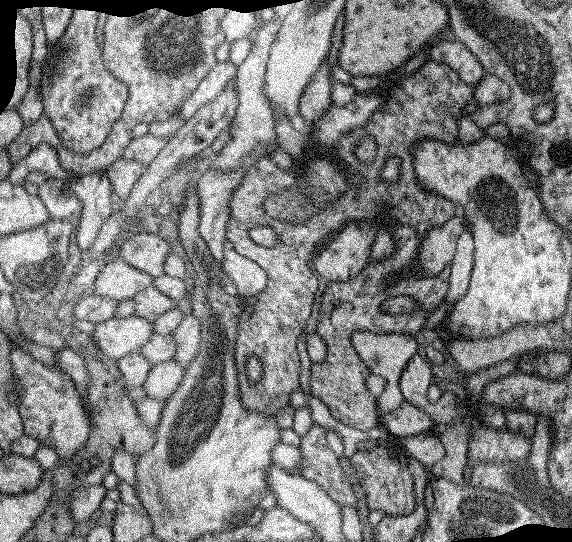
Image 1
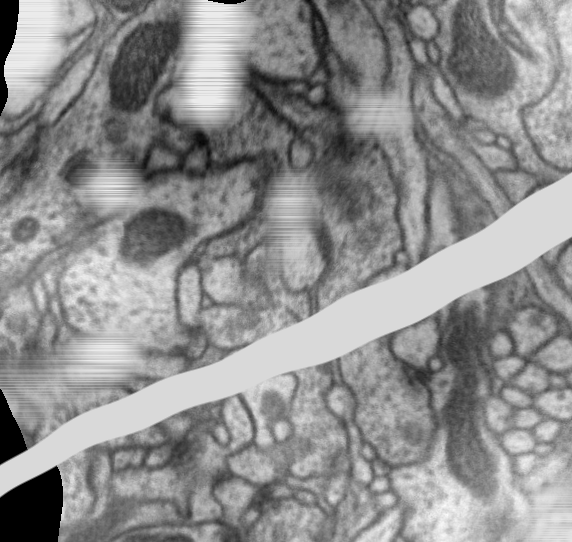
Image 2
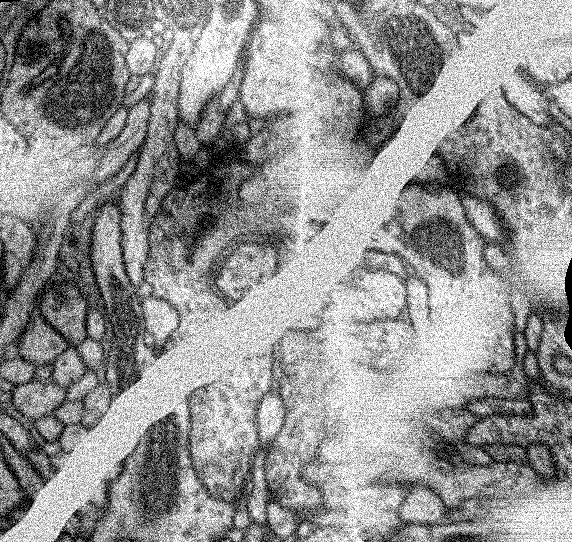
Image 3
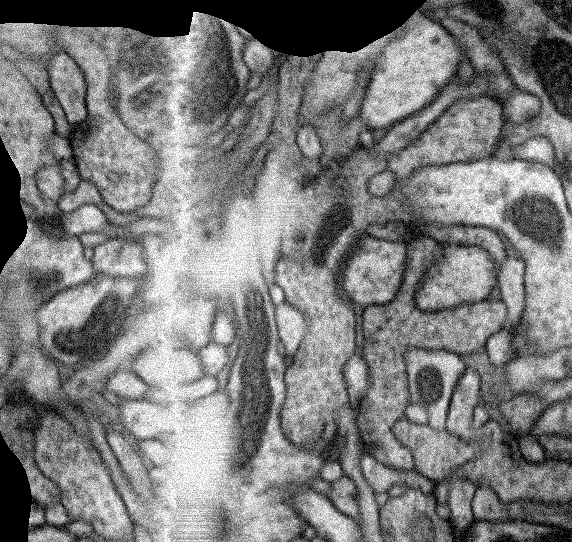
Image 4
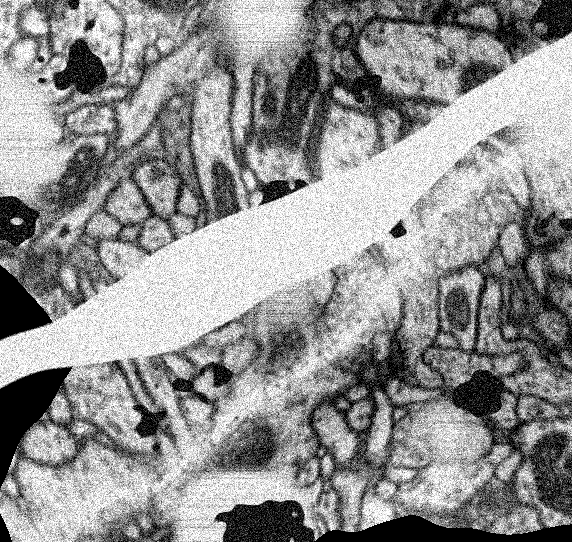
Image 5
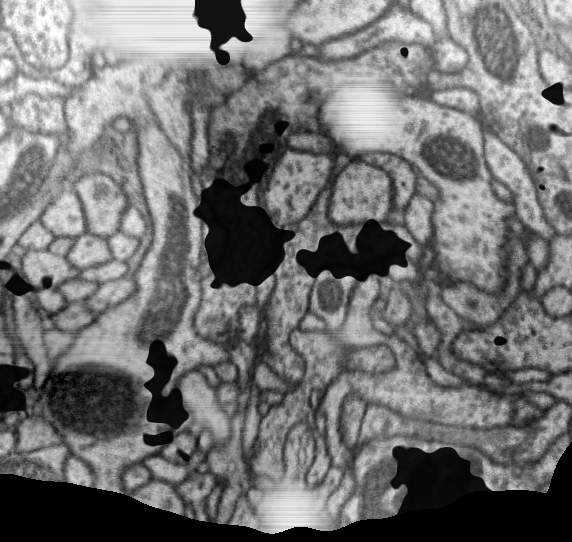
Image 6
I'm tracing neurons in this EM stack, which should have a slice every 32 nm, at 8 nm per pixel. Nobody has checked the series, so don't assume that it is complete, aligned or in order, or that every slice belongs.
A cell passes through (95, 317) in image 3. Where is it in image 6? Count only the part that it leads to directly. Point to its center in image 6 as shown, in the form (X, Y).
(134, 225)

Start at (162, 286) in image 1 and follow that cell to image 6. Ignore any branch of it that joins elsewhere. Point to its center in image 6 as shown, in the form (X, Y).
(124, 246)

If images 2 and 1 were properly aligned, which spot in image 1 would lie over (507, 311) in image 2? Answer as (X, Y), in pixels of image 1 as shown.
(162, 238)

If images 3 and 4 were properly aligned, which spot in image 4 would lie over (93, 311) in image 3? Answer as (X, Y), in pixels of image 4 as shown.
(225, 313)

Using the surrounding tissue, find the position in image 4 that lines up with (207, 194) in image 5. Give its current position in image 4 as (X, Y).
(238, 317)

